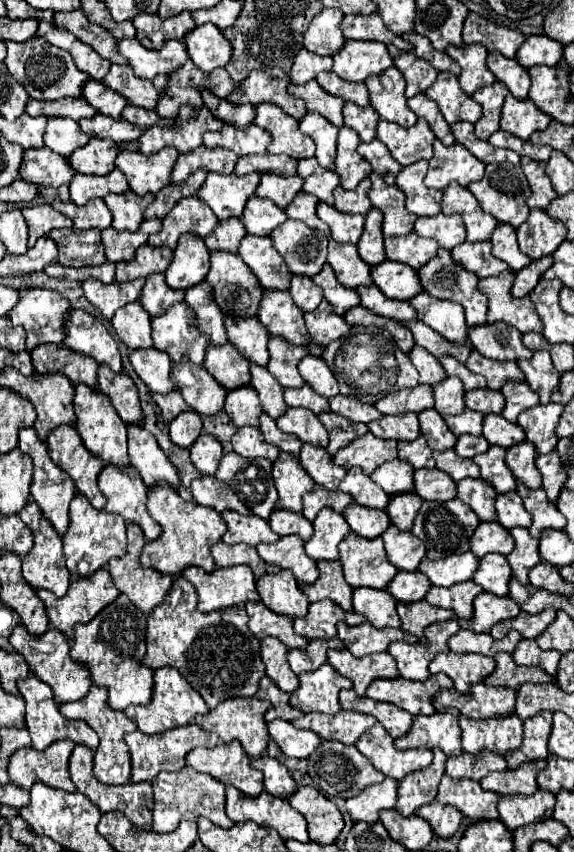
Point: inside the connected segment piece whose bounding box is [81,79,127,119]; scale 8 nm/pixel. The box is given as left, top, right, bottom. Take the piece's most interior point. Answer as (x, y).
(107, 102)

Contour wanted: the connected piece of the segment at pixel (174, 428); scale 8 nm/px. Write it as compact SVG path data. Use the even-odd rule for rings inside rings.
M183 411L179 413L171 425L169 425L169 435L171 441L179 447L191 447L195 439L201 435L201 417L195 411Z

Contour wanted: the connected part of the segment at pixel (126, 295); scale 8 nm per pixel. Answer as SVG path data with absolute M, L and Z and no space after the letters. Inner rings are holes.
M139 277L139 279L133 279L129 283L101 283L99 279L87 279L83 283L83 291L85 291L85 297L91 305L95 305L105 319L111 319L113 313L123 307L125 303L131 303L131 301L137 301L139 295L141 295L141 289L145 285L145 279Z

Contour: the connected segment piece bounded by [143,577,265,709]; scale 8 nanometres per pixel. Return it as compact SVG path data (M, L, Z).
M177 577L167 599L153 609L147 621L147 655L143 663L153 671L159 667L175 667L187 683L205 699L209 709L231 697L253 697L265 675L259 655L259 639L247 627L249 615L243 605L221 611L197 611L195 587Z

